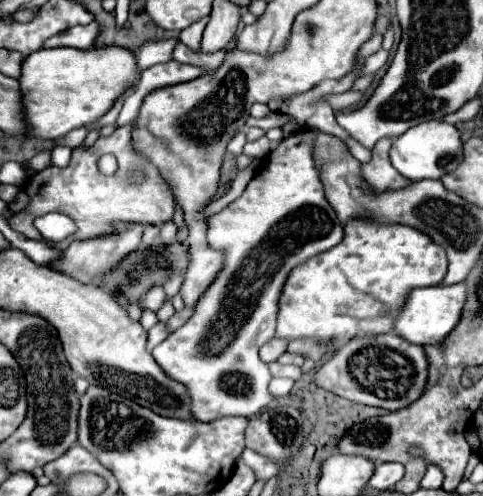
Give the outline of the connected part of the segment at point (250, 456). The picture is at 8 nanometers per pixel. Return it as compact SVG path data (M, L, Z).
M249 448L243 450L243 460L247 466L253 468L259 480L269 480L279 472L279 466L273 460L269 460L267 456L259 456L259 452L251 452Z

